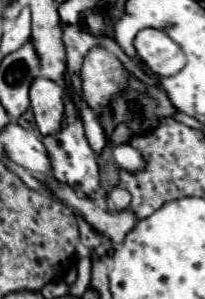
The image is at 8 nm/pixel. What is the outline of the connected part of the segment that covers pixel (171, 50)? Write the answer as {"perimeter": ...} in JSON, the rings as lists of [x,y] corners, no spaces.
{"perimeter":[[[143,29],[137,33],[133,45],[135,57],[131,57],[131,61],[137,67],[139,63],[145,63],[151,75],[171,77],[187,63],[183,49],[167,35],[165,29]]]}

